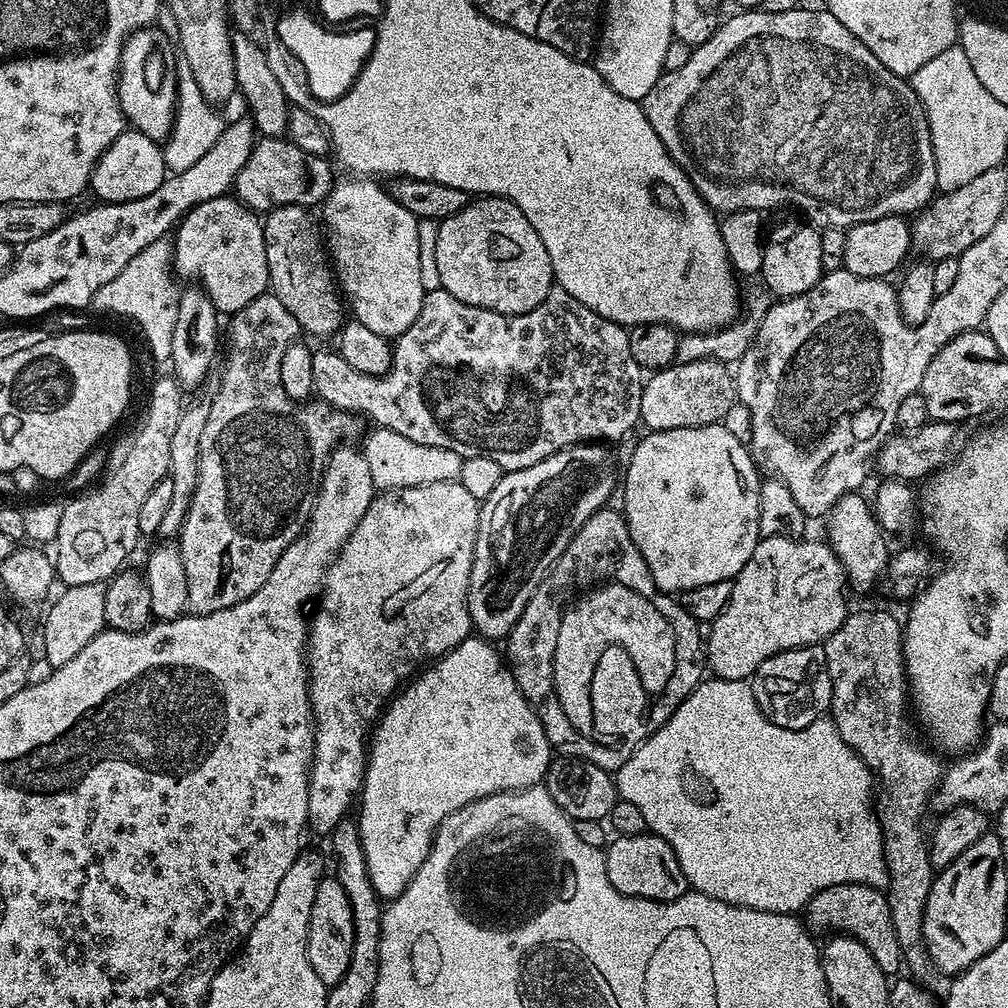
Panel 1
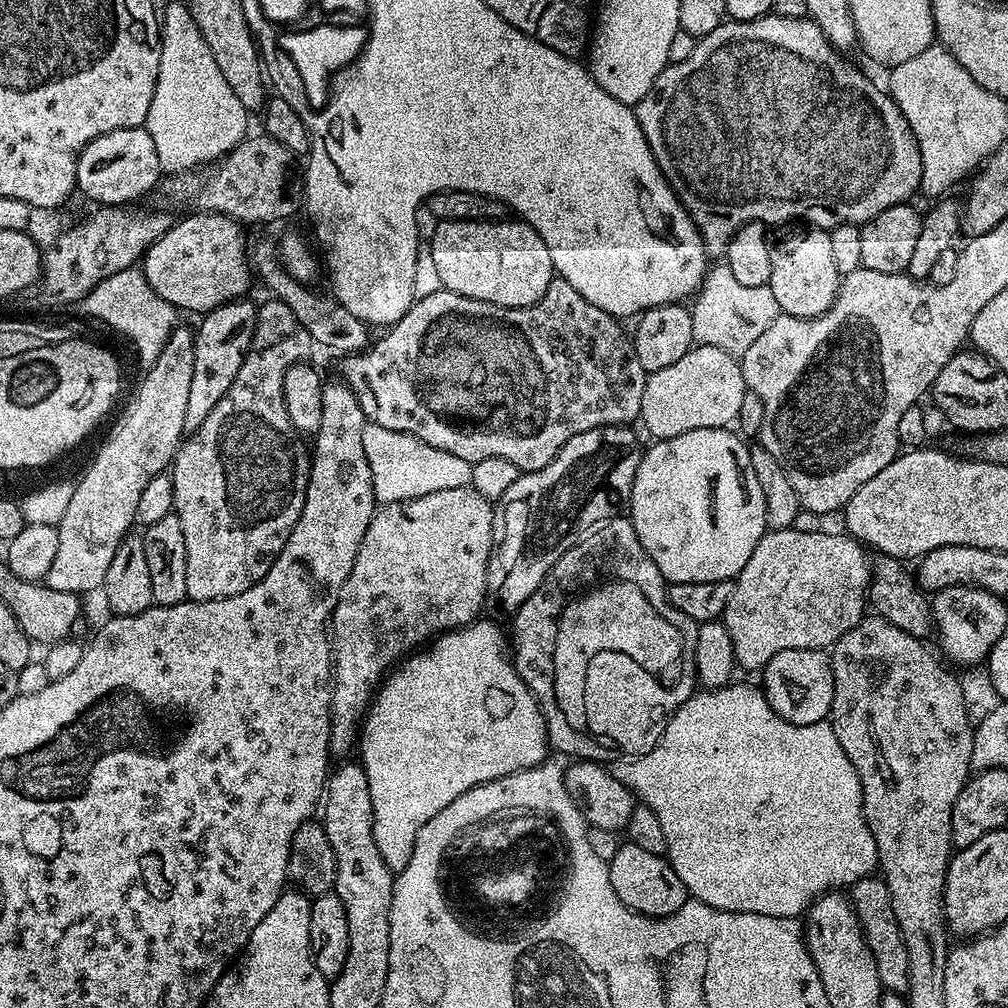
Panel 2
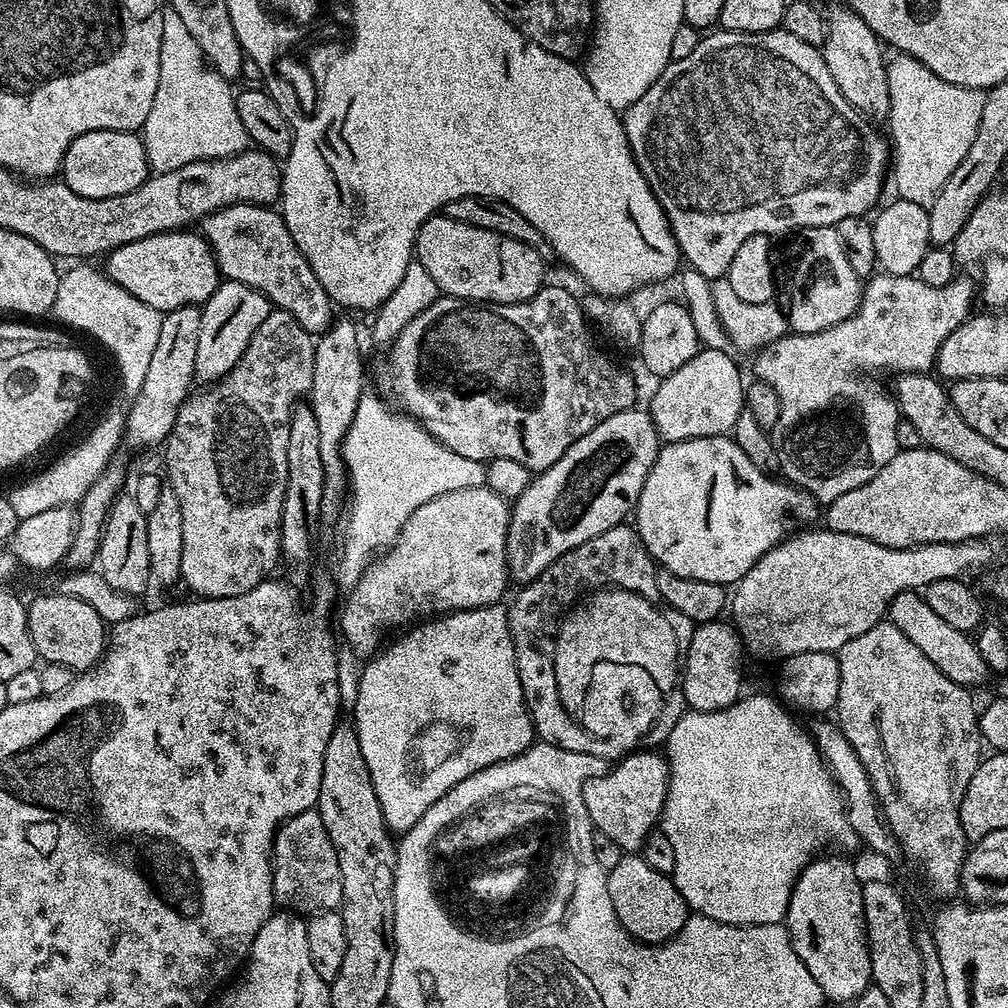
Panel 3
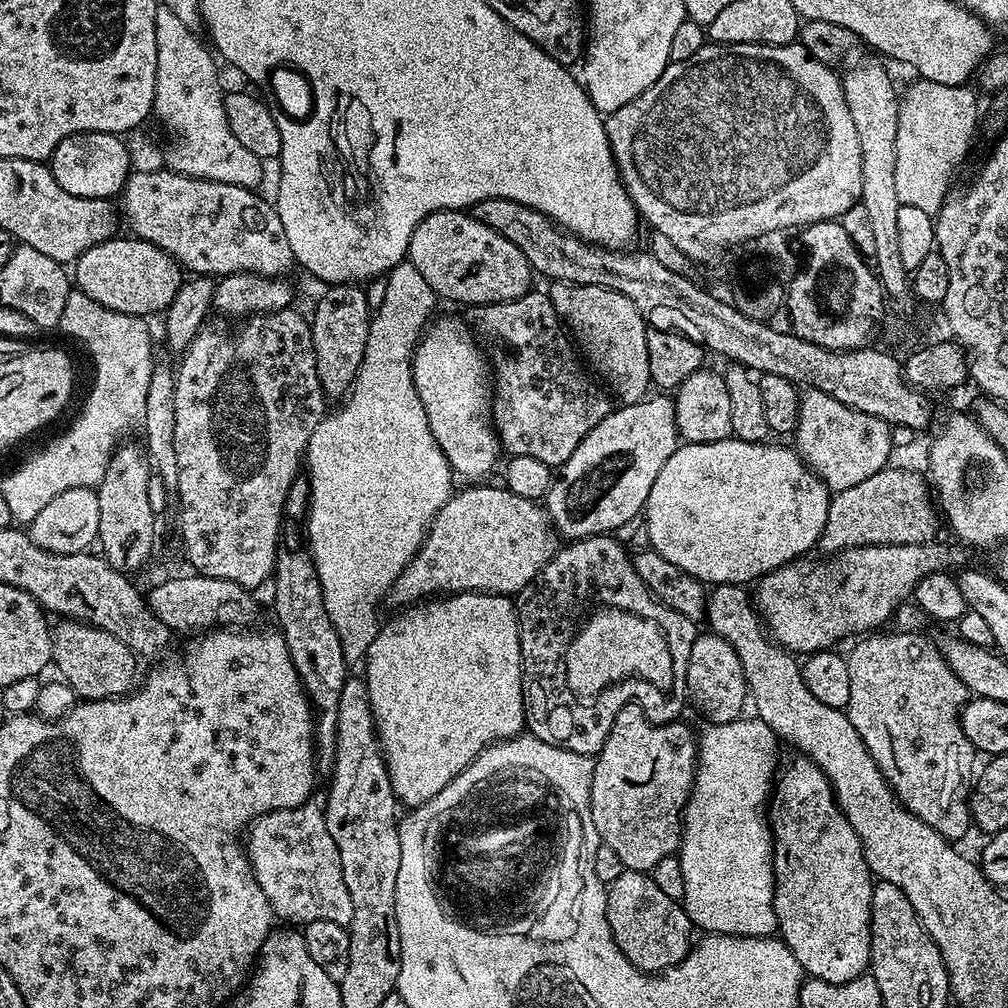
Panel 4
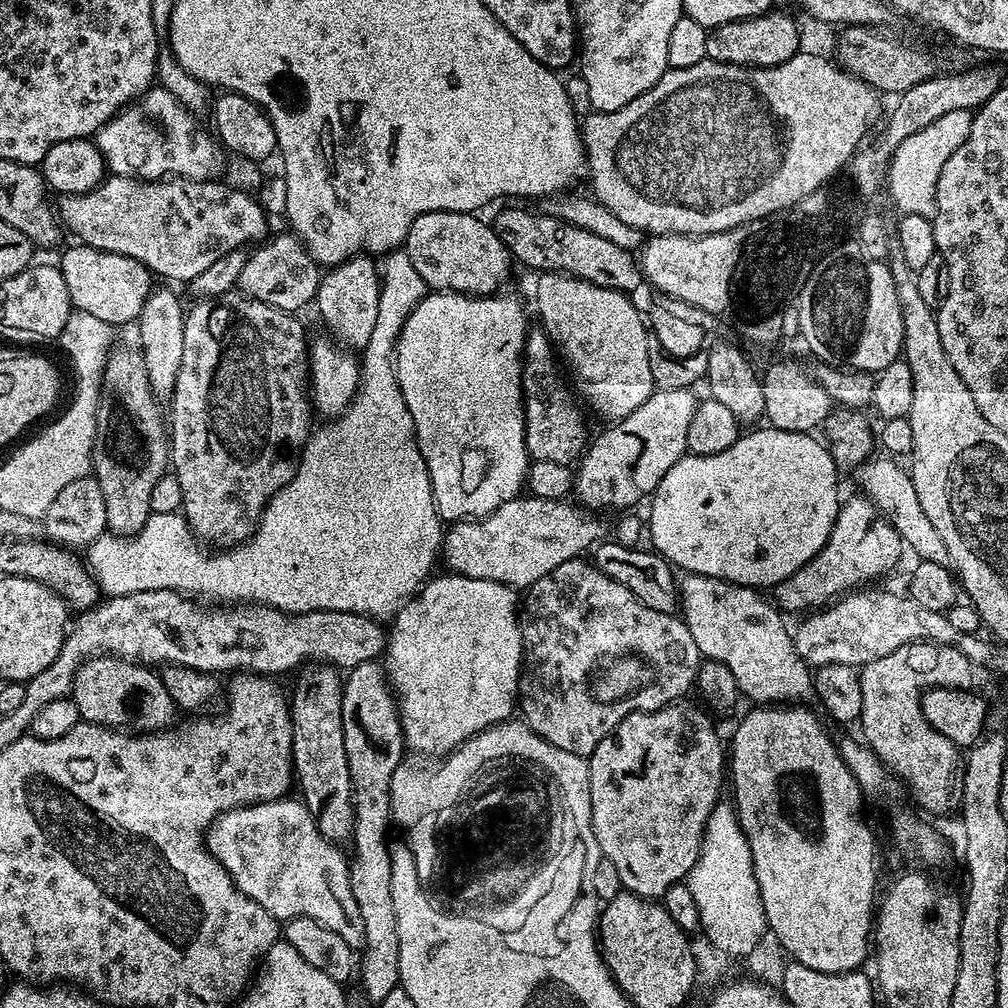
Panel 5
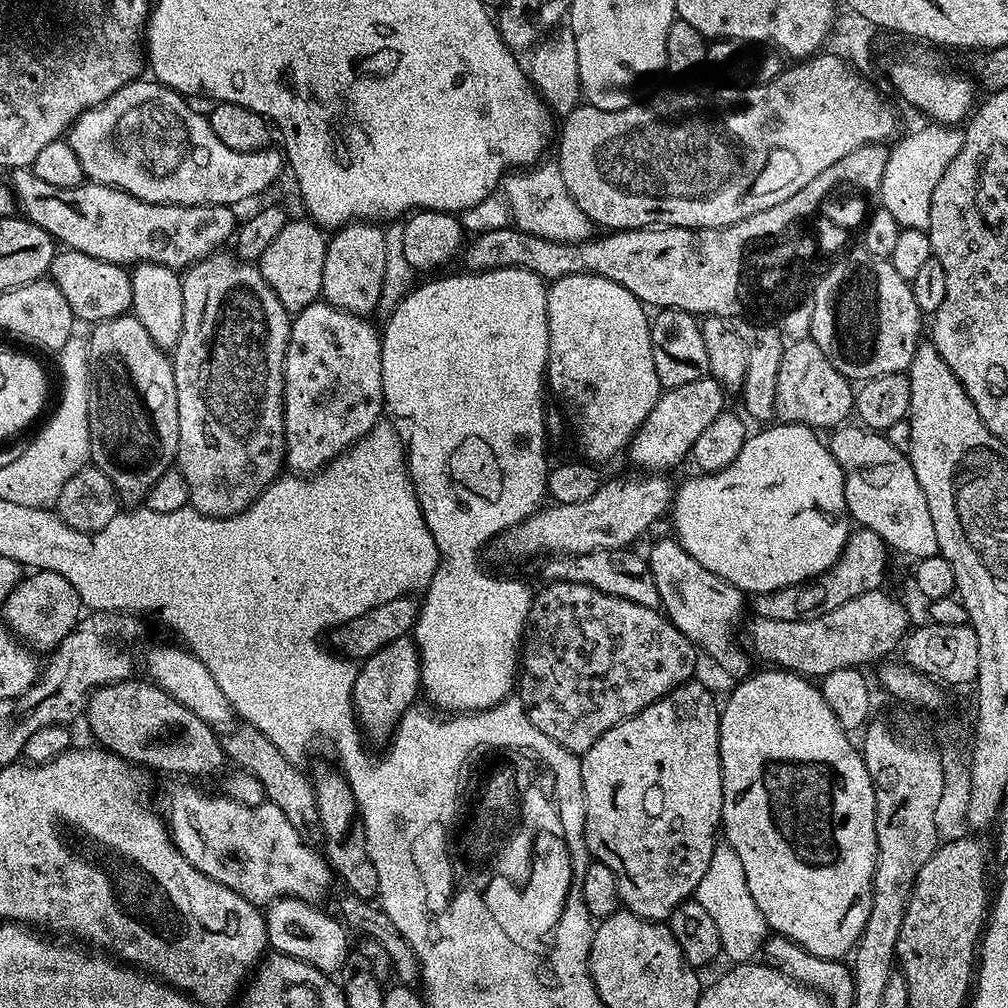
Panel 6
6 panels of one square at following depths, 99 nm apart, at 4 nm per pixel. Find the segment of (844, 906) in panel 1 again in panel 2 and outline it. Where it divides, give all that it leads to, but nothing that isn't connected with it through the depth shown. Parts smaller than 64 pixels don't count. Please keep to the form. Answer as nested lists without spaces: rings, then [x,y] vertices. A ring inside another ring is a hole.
[[[876,874],[863,876],[861,880],[850,885],[850,899],[860,928],[864,931],[866,942],[874,954],[881,989],[901,994],[907,993],[910,958],[906,954],[906,942],[902,942],[902,930],[898,930],[898,922],[890,906],[890,894],[886,890],[883,879]]]

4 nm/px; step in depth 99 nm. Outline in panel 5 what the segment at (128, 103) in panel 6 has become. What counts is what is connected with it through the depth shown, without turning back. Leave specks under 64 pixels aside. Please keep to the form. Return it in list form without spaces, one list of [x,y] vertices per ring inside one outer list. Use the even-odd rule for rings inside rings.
[[[153,86],[111,116],[96,133],[94,143],[104,156],[107,171],[117,176],[137,176],[140,180],[215,180],[220,171],[225,171],[225,153],[213,133],[208,133],[195,118],[174,94]]]

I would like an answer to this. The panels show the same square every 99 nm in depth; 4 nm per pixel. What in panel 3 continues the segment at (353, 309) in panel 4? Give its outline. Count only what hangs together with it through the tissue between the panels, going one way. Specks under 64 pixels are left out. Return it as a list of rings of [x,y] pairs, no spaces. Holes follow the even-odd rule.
[[[337,319],[327,332],[315,341],[314,378],[307,399],[314,410],[318,422],[318,439],[322,450],[324,467],[324,502],[331,506],[336,500],[336,492],[345,491],[346,469],[344,466],[344,439],[354,422],[360,397],[365,395],[364,360],[360,357],[360,336],[348,320]]]

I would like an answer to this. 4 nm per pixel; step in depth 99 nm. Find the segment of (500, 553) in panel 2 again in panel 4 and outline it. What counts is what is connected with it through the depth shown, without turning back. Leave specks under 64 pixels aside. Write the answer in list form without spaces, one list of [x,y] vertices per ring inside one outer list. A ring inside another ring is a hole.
[[[649,395],[634,404],[624,404],[608,413],[582,442],[566,458],[564,464],[559,465],[558,475],[553,479],[548,495],[542,504],[548,513],[549,521],[557,533],[565,541],[586,540],[589,536],[603,536],[615,533],[615,528],[624,528],[632,519],[643,513],[644,505],[650,498],[650,486],[658,479],[662,466],[666,466],[666,458],[674,454],[678,447],[678,433],[676,430],[676,415],[674,403],[667,395]]]

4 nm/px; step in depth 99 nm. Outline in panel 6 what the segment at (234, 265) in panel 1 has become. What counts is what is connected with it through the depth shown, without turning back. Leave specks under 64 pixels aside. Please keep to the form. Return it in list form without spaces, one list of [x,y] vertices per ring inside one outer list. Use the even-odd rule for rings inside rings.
[[[60,250],[52,259],[50,278],[58,286],[58,290],[66,294],[66,302],[70,302],[70,310],[77,321],[109,320],[115,316],[123,316],[131,309],[132,277],[123,264],[102,262],[81,252]]]

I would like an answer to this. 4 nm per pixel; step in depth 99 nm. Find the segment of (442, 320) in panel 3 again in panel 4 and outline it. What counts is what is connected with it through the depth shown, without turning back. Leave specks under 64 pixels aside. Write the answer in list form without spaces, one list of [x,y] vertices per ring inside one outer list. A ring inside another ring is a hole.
[[[529,290],[525,296],[505,304],[473,307],[466,320],[475,339],[482,345],[494,373],[494,403],[490,408],[490,419],[498,433],[501,449],[508,456],[538,458],[538,462],[559,466],[570,458],[570,454],[574,454],[578,442],[582,442],[582,438],[586,438],[586,434],[590,434],[590,430],[594,430],[594,426],[598,426],[598,422],[613,411],[614,404],[609,393],[600,392],[601,385],[576,365],[577,349],[569,333],[562,327],[552,299],[543,291],[536,291]]]

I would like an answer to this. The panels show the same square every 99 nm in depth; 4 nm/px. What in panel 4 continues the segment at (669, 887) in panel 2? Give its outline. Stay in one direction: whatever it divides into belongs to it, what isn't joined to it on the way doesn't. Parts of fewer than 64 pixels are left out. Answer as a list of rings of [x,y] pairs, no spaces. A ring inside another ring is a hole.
[[[626,870],[622,874],[618,874],[618,878],[614,878],[612,884],[607,885],[607,890],[610,930],[614,934],[616,945],[635,968],[649,974],[655,974],[682,962],[682,958],[686,956],[694,943],[694,935],[692,936],[694,925],[681,901],[670,898],[670,894],[666,894],[658,886],[658,882],[654,882],[651,875],[646,872]]]

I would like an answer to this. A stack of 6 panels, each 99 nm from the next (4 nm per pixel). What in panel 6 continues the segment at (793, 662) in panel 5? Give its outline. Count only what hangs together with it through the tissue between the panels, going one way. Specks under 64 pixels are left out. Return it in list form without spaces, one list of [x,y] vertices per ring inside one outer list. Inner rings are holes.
[[[674,538],[658,541],[647,552],[646,559],[658,587],[661,609],[668,620],[726,673],[735,678],[746,676],[750,670],[748,658],[734,642],[734,632],[744,608],[746,610],[746,598],[742,591],[695,562]]]

